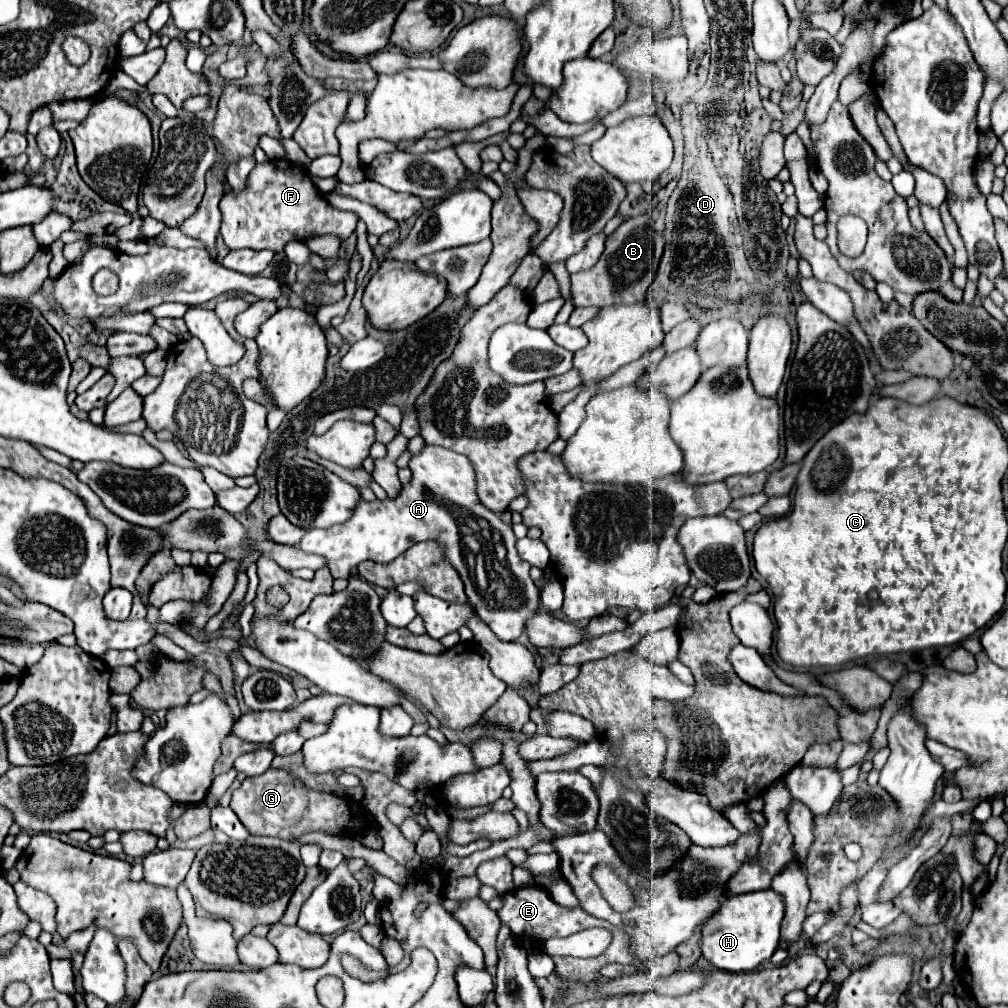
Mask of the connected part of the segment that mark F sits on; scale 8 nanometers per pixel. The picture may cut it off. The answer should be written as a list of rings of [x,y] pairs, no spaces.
[[[266,160],[264,164],[256,164],[254,172],[250,172],[250,188],[246,188],[242,196],[234,196],[234,192],[230,192],[230,196],[224,196],[220,200],[220,210],[222,210],[220,234],[230,250],[250,248],[250,250],[272,250],[278,254],[284,252],[284,246],[292,240],[306,242],[308,238],[326,236],[326,234],[338,236],[342,242],[346,242],[356,230],[356,222],[358,222],[358,216],[354,212],[344,212],[326,204],[326,200],[320,196],[318,188],[312,184],[304,168],[288,160]]]

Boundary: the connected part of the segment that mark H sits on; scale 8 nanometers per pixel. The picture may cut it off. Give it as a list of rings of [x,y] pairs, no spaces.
[[[774,890],[732,894],[724,900],[722,912],[702,930],[702,956],[718,970],[750,972],[770,960],[778,948],[780,924],[784,920],[784,898]]]

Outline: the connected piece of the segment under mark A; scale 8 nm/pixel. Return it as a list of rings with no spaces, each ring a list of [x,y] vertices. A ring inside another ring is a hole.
[[[426,446],[422,454],[418,454],[418,456],[414,456],[414,458],[410,460],[410,470],[412,470],[412,480],[410,480],[408,484],[404,484],[402,492],[400,492],[400,494],[398,494],[396,498],[392,498],[392,500],[390,500],[390,498],[386,498],[386,500],[372,500],[372,502],[366,502],[366,500],[362,500],[362,498],[360,498],[360,500],[358,500],[358,504],[356,504],[356,508],[354,508],[354,514],[352,514],[352,518],[350,518],[350,520],[346,520],[344,524],[336,524],[336,526],[330,526],[330,528],[314,528],[314,530],[308,530],[308,532],[306,532],[306,536],[302,538],[302,542],[300,542],[298,546],[300,546],[300,548],[302,548],[304,552],[312,552],[312,554],[318,554],[318,556],[324,556],[324,558],[328,560],[328,568],[330,568],[330,572],[332,572],[332,576],[334,576],[334,578],[346,578],[346,572],[348,572],[350,568],[358,566],[358,564],[360,564],[360,562],[364,562],[364,560],[372,560],[372,562],[392,562],[392,560],[394,560],[396,556],[400,556],[402,552],[406,552],[406,550],[408,550],[410,546],[414,546],[414,544],[418,544],[418,542],[428,542],[428,540],[432,540],[432,542],[436,542],[436,544],[438,544],[438,546],[442,548],[442,552],[444,552],[444,558],[446,558],[446,560],[448,560],[448,562],[450,562],[450,564],[454,566],[454,570],[456,570],[456,572],[460,574],[460,578],[462,578],[462,582],[464,582],[464,590],[466,590],[466,596],[468,596],[468,602],[470,602],[470,604],[474,606],[476,614],[478,614],[478,616],[480,616],[480,618],[482,618],[482,620],[484,620],[484,622],[486,622],[486,624],[490,626],[490,630],[492,630],[492,632],[494,632],[494,634],[496,634],[496,636],[498,636],[500,640],[504,640],[504,642],[512,642],[512,640],[516,640],[516,638],[518,638],[518,636],[520,636],[520,634],[524,632],[524,622],[526,622],[526,618],[530,618],[530,616],[532,616],[532,614],[534,614],[534,612],[538,610],[538,602],[540,602],[540,594],[538,594],[538,588],[534,586],[534,582],[532,582],[532,578],[530,578],[530,564],[528,564],[528,562],[524,562],[524,560],[520,558],[518,550],[516,550],[516,536],[514,536],[514,532],[512,532],[512,526],[510,526],[510,524],[506,524],[506,522],[502,522],[502,520],[500,520],[500,514],[498,514],[498,512],[494,512],[494,510],[486,508],[486,506],[484,506],[484,504],[480,502],[480,498],[478,498],[478,492],[476,492],[476,470],[474,470],[472,462],[470,462],[470,460],[468,460],[466,456],[462,456],[462,454],[458,454],[458,452],[452,452],[452,450],[446,450],[446,448],[440,448],[440,446]],[[460,522],[466,522],[470,530],[466,530],[466,528],[460,528]],[[462,530],[466,530],[468,534],[474,534],[474,536],[472,536],[472,538],[474,538],[474,548],[468,548],[468,544],[472,544],[472,540],[470,540],[470,542],[468,542],[468,538],[466,538],[466,540],[462,540]]]

